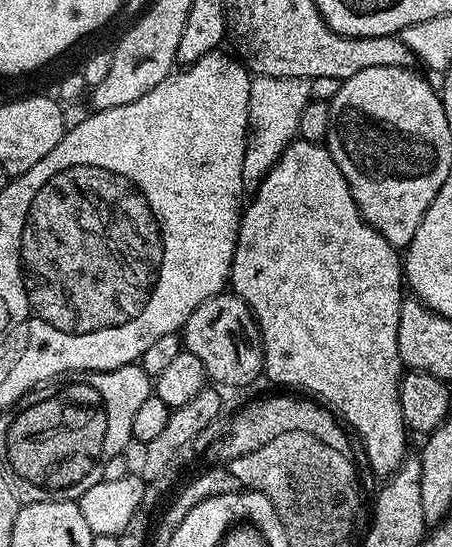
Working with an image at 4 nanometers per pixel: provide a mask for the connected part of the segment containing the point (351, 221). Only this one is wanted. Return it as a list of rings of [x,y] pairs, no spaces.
[[[298,138],[292,140],[280,154],[278,162],[263,175],[262,180],[258,181],[256,188],[259,189],[255,192],[255,201],[252,204],[250,201],[241,212],[239,237],[231,259],[229,288],[234,295],[241,297],[247,303],[258,331],[261,333],[263,372],[275,384],[288,384],[291,388],[299,387],[312,392],[307,394],[326,405],[352,433],[355,431],[359,435],[359,440],[363,443],[363,452],[367,455],[372,470],[379,475],[379,478],[386,477],[403,462],[406,436],[409,436],[399,405],[399,382],[405,371],[403,359],[399,357],[397,350],[399,311],[405,299],[405,293],[403,293],[403,288],[405,292],[405,268],[401,263],[400,253],[372,224],[364,220],[349,190],[349,182],[345,182],[345,174],[337,170],[337,162],[333,162],[329,150],[322,143]]]

